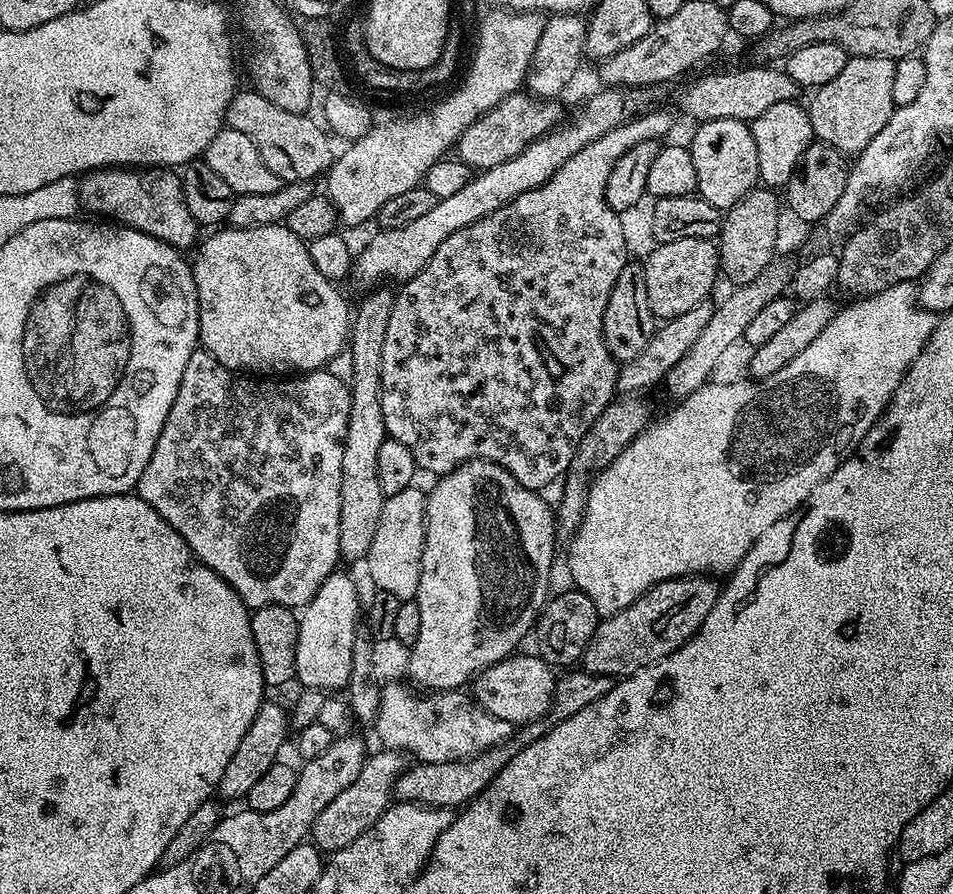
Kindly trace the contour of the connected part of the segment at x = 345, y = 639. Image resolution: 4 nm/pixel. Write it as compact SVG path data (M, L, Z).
M343 570L331 572L326 578L326 582L322 582L322 586L318 586L318 594L314 594L310 603L304 605L298 619L300 625L298 626L298 646L296 647L296 680L299 683L302 682L301 685L304 688L318 688L325 694L331 693L331 688L347 689L350 662L354 654L354 638L362 624L362 600L360 604L360 596L356 593L355 582Z

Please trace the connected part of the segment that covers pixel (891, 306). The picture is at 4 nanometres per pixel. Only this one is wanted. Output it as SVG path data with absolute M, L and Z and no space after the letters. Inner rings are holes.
M911 283L895 284L886 290L882 290L876 296L856 298L837 311L835 318L794 358L794 362L786 362L778 374L770 374L770 378L753 382L751 379L732 380L729 384L715 384L709 382L703 384L694 394L683 397L680 404L669 416L661 420L653 419L643 432L637 434L629 444L606 466L588 485L588 501L584 507L584 517L578 526L575 536L572 537L568 548L568 572L579 591L586 593L590 602L594 602L594 610L603 618L618 614L618 610L626 610L642 594L646 594L650 588L664 580L679 580L681 576L699 576L701 574L716 574L712 572L731 573L737 564L742 562L744 554L748 552L753 539L760 535L761 531L768 527L774 520L781 520L791 512L802 507L814 490L814 486L821 484L842 461L855 453L856 448L862 442L864 435L876 424L876 419L884 413L892 395L898 390L904 373L918 358L918 354L924 348L924 343L930 338L930 334L936 328L937 317L933 313L918 306L918 292ZM844 340L860 340L860 348L844 348Z

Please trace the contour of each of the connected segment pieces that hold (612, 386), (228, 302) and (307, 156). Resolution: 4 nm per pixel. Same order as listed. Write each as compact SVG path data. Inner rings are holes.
M656 108L653 112L649 110L641 111L639 114L633 115L631 118L624 121L623 124L614 126L614 130L606 130L606 134L602 134L602 138L594 138L594 142L590 142L590 146L582 146L582 150L578 150L578 154L574 154L574 158L566 158L566 162L562 162L562 166L558 166L556 173L542 186L538 186L534 190L526 190L526 194L518 194L518 198L514 198L506 206L502 206L498 210L494 210L490 214L486 214L486 218L482 218L478 222L474 222L470 226L466 226L462 230L458 230L454 234L450 234L450 238L446 238L446 242L442 242L442 246L438 246L438 250L434 250L434 258L430 258L430 262L426 262L426 266L422 269L413 280L403 281L401 292L395 293L393 308L390 310L390 320L387 323L386 340L383 343L382 349L382 370L381 370L381 404L382 416L385 418L385 430L387 435L393 440L402 442L402 446L406 446L406 450L410 450L410 454L416 459L417 469L428 472L436 472L437 477L442 477L448 472L452 472L460 464L466 460L489 460L498 466L505 468L510 474L514 474L514 478L518 478L518 482L522 482L522 486L527 488L535 488L544 490L547 484L552 484L561 479L567 473L570 462L574 458L574 454L578 450L578 446L582 442L582 438L586 438L586 430L590 430L590 426L594 426L594 422L602 414L602 410L606 410L606 406L617 395L616 379L618 364L612 359L610 350L604 341L604 331L602 330L602 318L606 314L606 302L610 302L610 290L614 290L614 282L618 279L618 274L622 274L622 266L629 263L628 256L628 240L624 237L624 224L621 213L615 212L614 209L606 202L606 182L610 180L610 170L614 170L616 160L622 158L622 154L626 154L626 150L634 150L634 146L638 146L638 142L646 142L647 140L661 141L662 136L666 135L672 128L672 116L664 108Z
M287 223L267 224L258 226L253 224L250 228L233 228L231 226L221 227L213 236L208 236L199 245L200 253L192 264L192 277L196 283L196 293L198 294L198 318L200 319L199 343L203 351L209 352L214 359L222 366L226 366L232 372L241 374L303 374L305 372L315 372L323 369L335 355L346 348L349 343L350 329L350 308L344 301L344 296L339 292L337 285L331 280L322 278L318 274L314 262L310 262L310 254L305 241L298 238L288 228Z
M237 91L236 95L232 97L232 101L228 103L227 127L238 130L241 134L246 134L246 138L250 138L250 142L254 142L254 146L258 146L258 154L262 154L262 162L266 162L266 166L270 166L270 170L274 170L274 174L278 174L278 178L282 182L302 184L312 182L315 176L323 177L334 159L332 144L328 141L328 138L330 139L329 133L319 124L320 129L311 120L311 115L282 110L282 106L274 106L274 102L262 98L260 92L247 91Z

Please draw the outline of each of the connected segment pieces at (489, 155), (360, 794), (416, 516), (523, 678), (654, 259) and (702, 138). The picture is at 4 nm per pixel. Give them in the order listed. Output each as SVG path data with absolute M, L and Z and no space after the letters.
M521 90L512 96L507 96L498 106L494 106L486 114L482 114L460 136L458 156L472 170L483 170L502 166L502 162L510 162L530 142L542 138L561 123L560 108L552 98L541 98Z
M395 750L379 751L373 751L369 755L362 766L362 774L358 774L358 778L350 782L350 786L346 786L346 790L342 790L342 794L338 794L338 798L334 798L334 802L330 802L326 810L322 810L322 814L318 814L310 840L321 853L331 854L350 846L350 842L354 842L358 834L370 830L370 826L374 826L374 822L378 822L378 818L388 809L394 796L396 779L405 770L406 756Z
M419 486L398 490L398 494L387 497L366 557L368 576L376 583L375 587L386 594L394 594L394 598L399 600L416 599L426 538L427 505L425 489Z
M535 654L520 655L507 656L486 671L479 672L470 684L471 695L481 708L494 714L494 718L502 718L502 722L510 722L513 726L529 724L546 715L552 705L558 679L552 665L547 664L542 657Z
M682 238L678 242L656 244L648 260L643 261L646 270L646 298L650 298L650 310L661 321L672 320L693 310L707 301L720 272L718 248L712 240Z
M734 118L706 120L692 136L690 147L694 158L694 174L698 174L696 192L710 206L727 210L733 208L746 194L760 184L758 150L754 147L751 127Z

